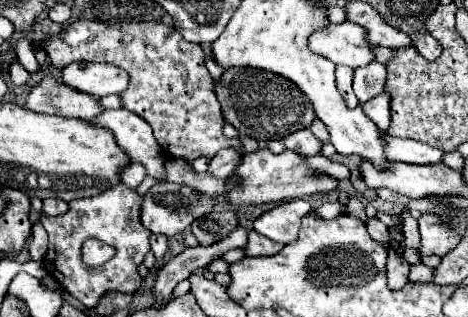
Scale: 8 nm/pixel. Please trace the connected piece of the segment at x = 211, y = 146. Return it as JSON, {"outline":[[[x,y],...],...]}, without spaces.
{"outline":[[[81,19],[75,23],[75,39],[69,41],[63,35],[45,43],[45,51],[59,67],[67,67],[73,61],[99,61],[113,63],[131,75],[129,87],[121,93],[123,107],[141,115],[151,127],[157,143],[171,157],[197,159],[213,157],[223,147],[241,147],[239,139],[227,139],[223,135],[223,115],[219,101],[213,93],[213,79],[203,65],[203,47],[181,37],[175,27],[163,23],[123,23],[109,25],[101,21]]]}

